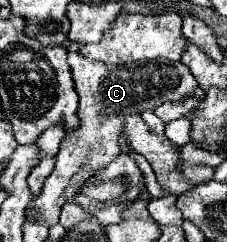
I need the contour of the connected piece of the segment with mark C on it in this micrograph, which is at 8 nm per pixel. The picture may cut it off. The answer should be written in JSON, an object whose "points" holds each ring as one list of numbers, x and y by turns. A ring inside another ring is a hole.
{"points":[[71,41,67,45,67,59,73,73,75,89,79,95,79,119,81,125,69,141,61,143,61,149,55,157,55,169,45,179,41,195,35,201,35,207,41,213,47,213,47,223,53,225,59,221,59,209,65,201,73,199,77,185,93,173,93,169,103,169,111,161,119,157,117,139,123,129,123,117,129,113,137,113,149,107,159,107,163,103,181,103,185,99,205,99,205,91,197,83,197,79,189,73,189,67,181,61,169,59,143,59,125,65,107,65,101,61,93,61,79,53,81,43]]}

